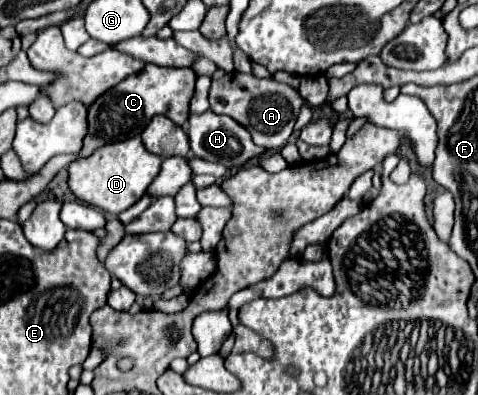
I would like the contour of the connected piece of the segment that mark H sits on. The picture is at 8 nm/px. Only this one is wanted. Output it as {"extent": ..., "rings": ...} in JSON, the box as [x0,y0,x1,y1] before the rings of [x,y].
{"extent":[189,111,267,169],"rings":[[[205,111],[201,115],[189,117],[189,141],[191,141],[191,151],[197,157],[205,161],[213,161],[213,163],[223,163],[227,169],[241,167],[249,159],[261,157],[267,151],[263,147],[257,147],[251,141],[251,133],[243,125],[239,125],[235,119],[227,115],[217,115],[213,111]]]}

